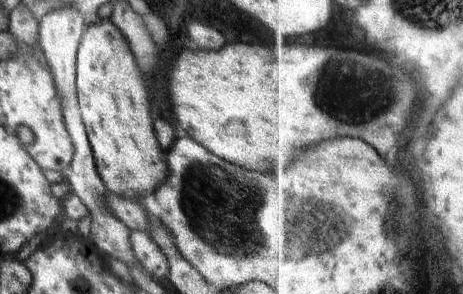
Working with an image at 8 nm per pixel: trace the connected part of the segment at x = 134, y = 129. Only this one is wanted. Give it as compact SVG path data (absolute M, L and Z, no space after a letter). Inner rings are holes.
M108 18L84 27L77 50L75 87L81 123L105 189L130 199L153 193L168 176L166 153L160 151L154 137L148 91L136 57Z

